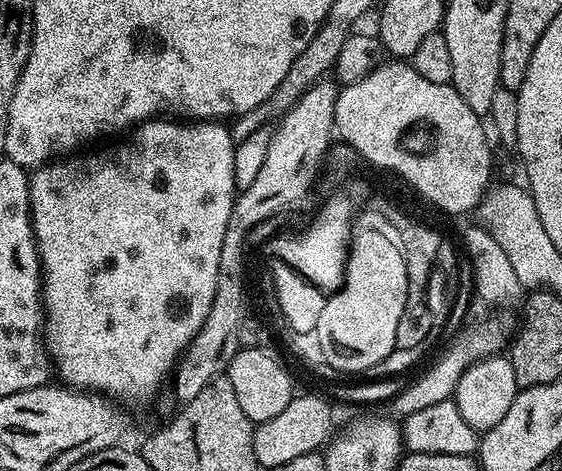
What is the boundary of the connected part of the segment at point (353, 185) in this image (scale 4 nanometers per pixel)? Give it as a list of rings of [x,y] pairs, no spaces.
[[[356,178],[348,179],[346,184],[344,192],[324,202],[323,209],[304,232],[296,236],[271,236],[269,240],[283,260],[291,260],[295,268],[303,268],[303,273],[307,273],[316,287],[327,294],[337,292],[343,284],[343,240],[347,240],[347,216],[351,216],[350,204],[360,201],[366,187],[365,182]]]

